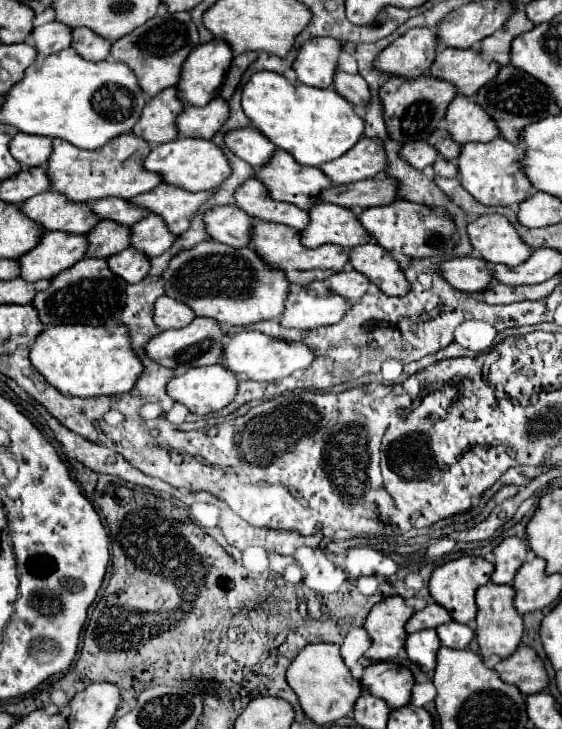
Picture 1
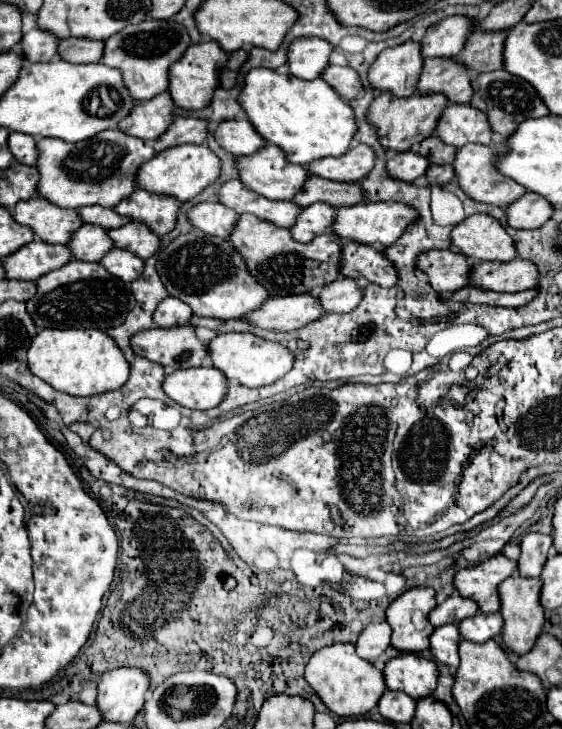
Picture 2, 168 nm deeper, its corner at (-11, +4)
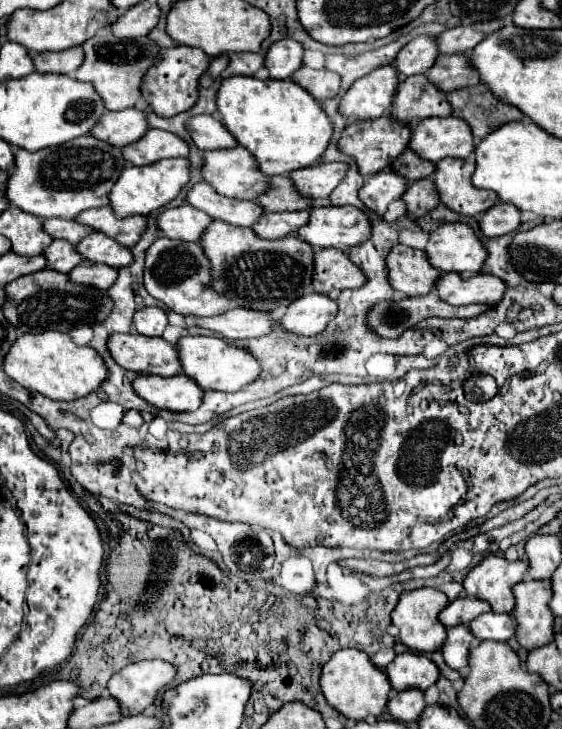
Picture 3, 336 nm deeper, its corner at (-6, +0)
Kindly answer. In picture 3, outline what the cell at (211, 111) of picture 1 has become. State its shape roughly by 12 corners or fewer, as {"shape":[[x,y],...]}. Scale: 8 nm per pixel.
{"shape":[[147,130],[123,146],[123,158],[145,166],[185,158],[189,146],[165,130]]}

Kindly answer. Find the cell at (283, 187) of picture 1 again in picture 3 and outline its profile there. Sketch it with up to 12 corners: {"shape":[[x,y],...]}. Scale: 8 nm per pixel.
{"shape":[[243,146],[203,152],[201,176],[227,198],[255,200],[267,176]]}

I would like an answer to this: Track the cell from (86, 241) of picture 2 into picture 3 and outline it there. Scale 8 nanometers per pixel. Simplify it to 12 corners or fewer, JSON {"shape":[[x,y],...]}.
{"shape":[[53,240],[43,252],[47,268],[71,272],[83,260],[71,242]]}

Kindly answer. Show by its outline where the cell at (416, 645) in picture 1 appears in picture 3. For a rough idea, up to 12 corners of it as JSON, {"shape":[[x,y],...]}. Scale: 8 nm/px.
{"shape":[[469,626],[447,632],[443,658],[449,668],[467,666],[475,642]]}

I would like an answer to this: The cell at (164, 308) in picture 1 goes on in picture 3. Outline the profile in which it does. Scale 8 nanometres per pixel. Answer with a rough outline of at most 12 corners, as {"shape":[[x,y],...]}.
{"shape":[[143,308],[133,328],[143,336],[161,336],[167,316],[161,308]]}

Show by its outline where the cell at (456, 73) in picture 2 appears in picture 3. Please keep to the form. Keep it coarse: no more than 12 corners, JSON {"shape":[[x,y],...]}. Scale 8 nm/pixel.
{"shape":[[423,74],[397,84],[391,118],[449,116],[451,106]]}

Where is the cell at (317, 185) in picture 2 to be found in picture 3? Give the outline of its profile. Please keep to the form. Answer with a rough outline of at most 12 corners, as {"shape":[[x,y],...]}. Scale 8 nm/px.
{"shape":[[287,176],[269,178],[257,198],[265,212],[309,210]]}

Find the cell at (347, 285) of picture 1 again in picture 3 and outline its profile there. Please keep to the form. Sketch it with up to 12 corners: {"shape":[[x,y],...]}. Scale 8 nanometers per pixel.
{"shape":[[307,292],[277,320],[285,332],[315,336],[337,302]]}

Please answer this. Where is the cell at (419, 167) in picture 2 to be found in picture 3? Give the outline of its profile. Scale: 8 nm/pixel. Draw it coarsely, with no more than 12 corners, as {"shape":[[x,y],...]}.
{"shape":[[383,170],[369,176],[359,200],[377,216],[401,198],[407,182]]}

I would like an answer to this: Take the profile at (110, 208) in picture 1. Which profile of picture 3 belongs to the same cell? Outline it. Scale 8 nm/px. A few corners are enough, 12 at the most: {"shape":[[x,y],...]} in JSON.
{"shape":[[63,218],[43,220],[51,238],[71,244],[83,240],[91,228]]}

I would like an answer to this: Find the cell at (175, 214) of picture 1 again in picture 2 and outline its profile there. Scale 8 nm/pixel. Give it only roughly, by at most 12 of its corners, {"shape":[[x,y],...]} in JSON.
{"shape":[[136,190],[114,210],[164,236],[182,202]]}

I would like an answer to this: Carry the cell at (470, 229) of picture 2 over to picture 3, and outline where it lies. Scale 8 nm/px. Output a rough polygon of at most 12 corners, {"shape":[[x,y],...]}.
{"shape":[[467,224],[429,232],[427,260],[441,274],[477,274],[487,258]]}

